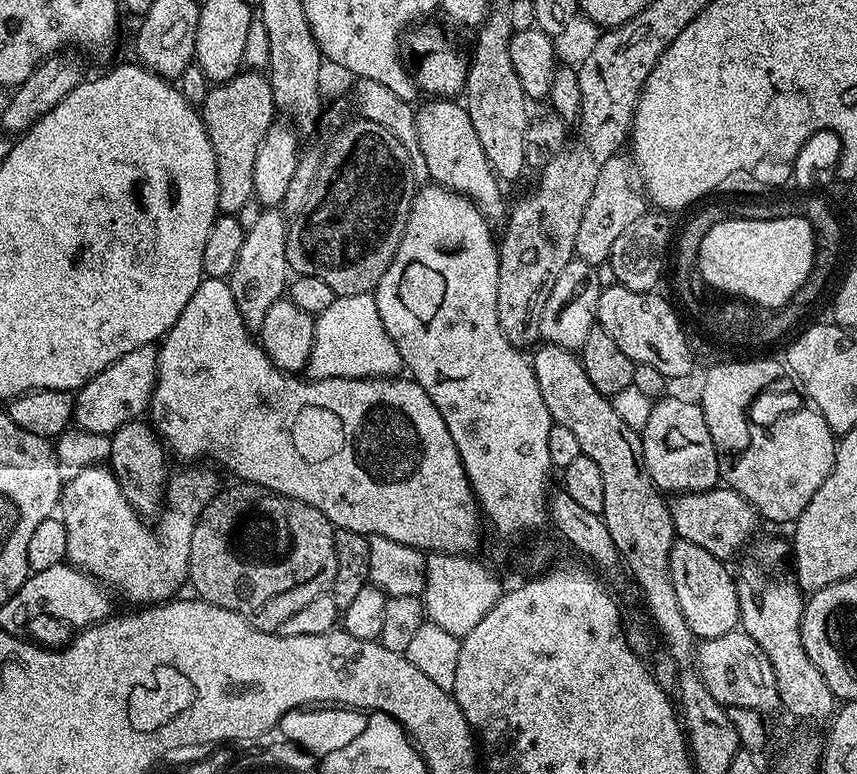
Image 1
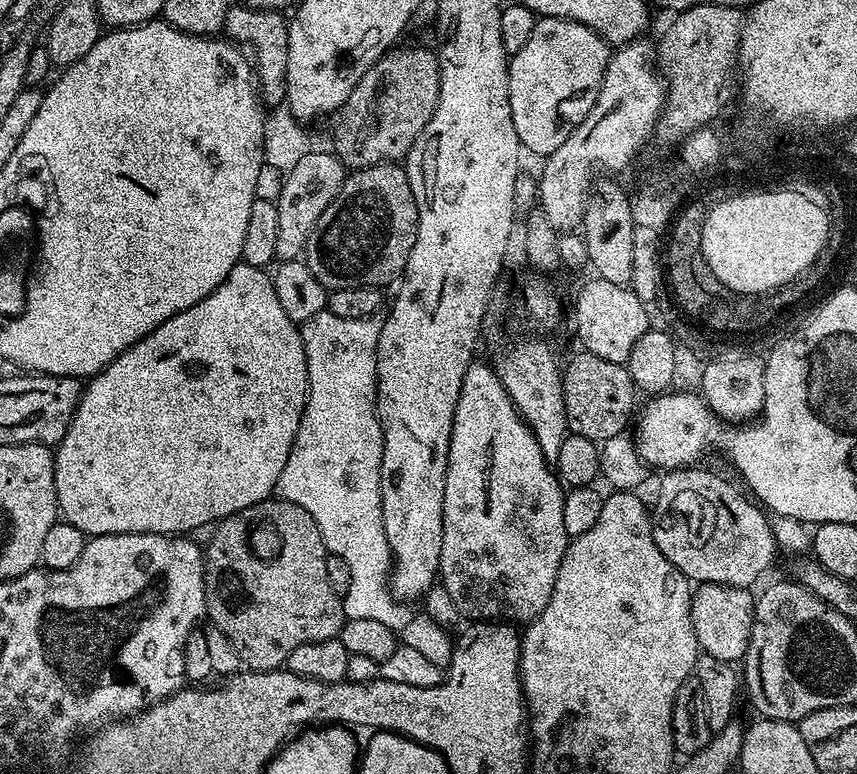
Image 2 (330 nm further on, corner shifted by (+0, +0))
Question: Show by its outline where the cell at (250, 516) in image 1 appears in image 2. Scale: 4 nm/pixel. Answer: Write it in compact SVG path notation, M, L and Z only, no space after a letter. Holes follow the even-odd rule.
M269 498L227 516L211 532L212 541L206 544L204 557L206 616L211 627L222 630L222 634L234 642L241 665L253 672L274 672L287 665L290 654L294 654L298 646L339 637L346 619L344 602L338 594L334 594L330 582L326 582L326 558L330 553L322 542L318 522L314 522L302 506Z

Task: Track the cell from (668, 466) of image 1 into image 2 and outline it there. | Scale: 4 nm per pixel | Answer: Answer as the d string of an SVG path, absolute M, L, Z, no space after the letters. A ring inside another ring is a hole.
M700 466L678 468L669 471L665 476L668 477L661 482L660 493L656 496L656 508L654 504L650 512L652 537L658 550L662 550L665 558L687 580L697 585L721 584L751 589L752 583L771 566L772 559L778 556L772 521L766 515L765 509L749 499L743 491L740 493L730 481L723 480L712 472L703 472Z

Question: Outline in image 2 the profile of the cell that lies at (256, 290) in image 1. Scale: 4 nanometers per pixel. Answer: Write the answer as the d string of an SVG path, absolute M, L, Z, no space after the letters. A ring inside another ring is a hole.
M308 150L286 175L282 190L274 201L278 210L277 261L298 260L305 255L308 239L318 218L322 218L322 210L326 210L326 206L330 206L342 190L346 165L338 159L335 151L327 151Z

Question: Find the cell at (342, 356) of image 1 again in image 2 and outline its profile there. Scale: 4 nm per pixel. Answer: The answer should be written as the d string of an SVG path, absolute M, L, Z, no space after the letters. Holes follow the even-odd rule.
M323 311L319 316L310 318L300 328L300 337L306 350L306 366L308 367L308 398L304 402L304 413L298 422L298 434L294 434L294 446L286 458L286 466L282 466L282 474L278 474L275 495L286 502L294 502L294 506L302 506L314 522L318 522L318 530L322 534L322 542L328 547L329 553L346 562L350 566L350 590L342 599L344 615L347 619L371 618L374 622L382 622L390 626L392 631L400 634L403 628L413 618L413 609L407 603L395 599L390 587L392 575L392 551L386 542L386 530L382 522L382 490L380 489L380 471L382 470L382 454L384 453L384 439L382 426L376 413L376 351L378 350L378 334L381 321L376 316L366 318L338 318L330 311Z

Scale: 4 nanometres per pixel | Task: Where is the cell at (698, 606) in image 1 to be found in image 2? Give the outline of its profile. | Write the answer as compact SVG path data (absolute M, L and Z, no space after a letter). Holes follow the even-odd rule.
M721 584L699 585L692 593L690 618L694 622L694 634L700 643L701 653L729 662L743 661L750 642L755 609L756 596L747 588Z

